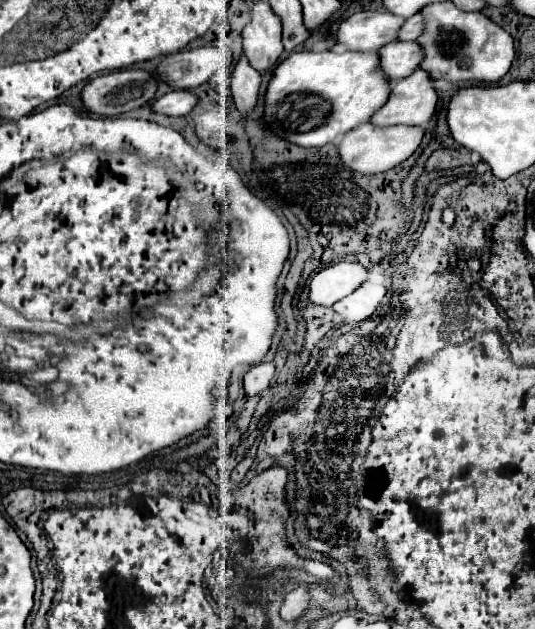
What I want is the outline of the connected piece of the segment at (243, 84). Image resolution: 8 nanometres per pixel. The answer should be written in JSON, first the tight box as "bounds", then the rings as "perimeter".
{"bounds":[231,55,261,111],"perimeter":[[[241,55],[231,71],[231,93],[239,111],[249,111],[257,103],[261,75],[249,65],[249,59]]]}

